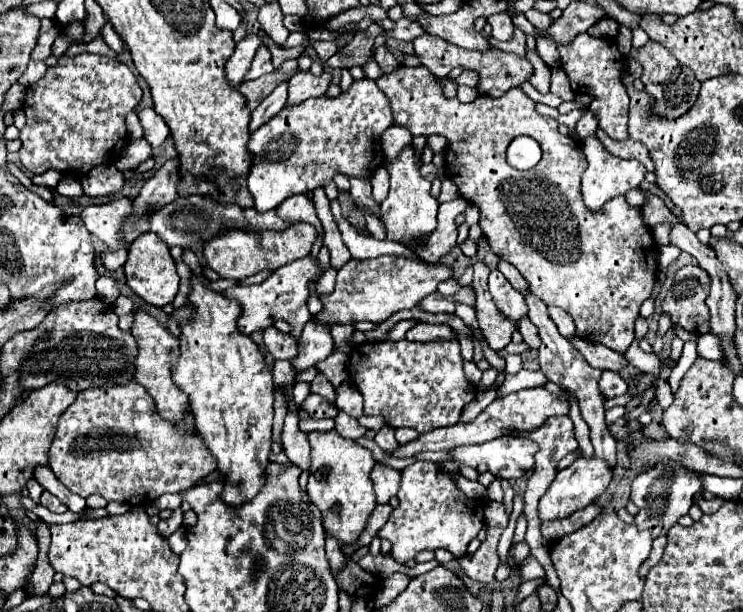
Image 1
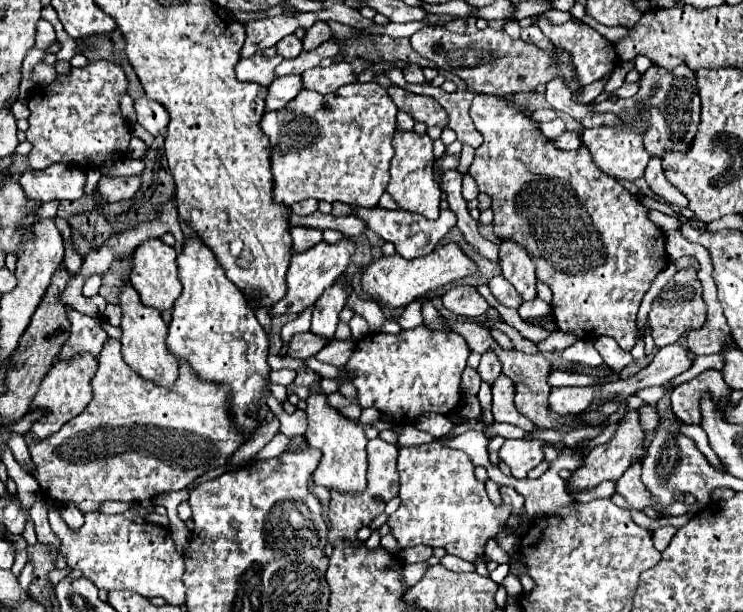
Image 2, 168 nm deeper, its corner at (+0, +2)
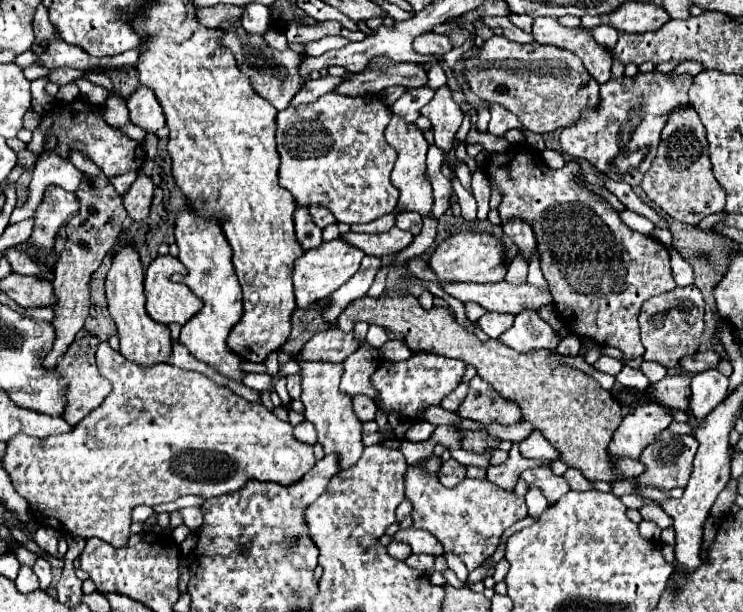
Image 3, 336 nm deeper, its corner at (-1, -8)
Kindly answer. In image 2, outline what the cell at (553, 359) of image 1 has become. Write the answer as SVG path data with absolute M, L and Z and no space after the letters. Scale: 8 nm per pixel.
M501 242L499 258L501 258L503 276L515 286L521 298L535 300L537 280L535 280L535 266L531 262L531 256L527 256L527 252L515 242Z

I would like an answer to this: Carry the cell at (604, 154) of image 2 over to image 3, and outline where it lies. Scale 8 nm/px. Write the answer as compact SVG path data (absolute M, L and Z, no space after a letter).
M638 72L628 78L622 76L618 80L608 80L600 84L600 102L596 108L588 108L576 120L576 124L562 128L560 144L562 152L584 158L592 166L596 166L602 174L612 180L622 180L630 186L642 182L648 172L656 148L660 144L662 128L666 126L670 114L676 108L688 108L688 90L694 82L694 76L682 74L676 78L668 78L662 72Z

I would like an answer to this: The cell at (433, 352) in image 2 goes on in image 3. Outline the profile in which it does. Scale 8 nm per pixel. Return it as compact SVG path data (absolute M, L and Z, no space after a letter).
M412 354L410 360L406 362L380 362L378 370L374 372L372 376L372 384L374 388L380 392L380 400L376 402L384 412L398 412L406 418L416 418L420 410L428 408L428 406L438 406L442 402L444 396L448 396L458 384L460 384L460 378L464 374L464 362L460 360L452 360L452 358L440 358L438 354Z

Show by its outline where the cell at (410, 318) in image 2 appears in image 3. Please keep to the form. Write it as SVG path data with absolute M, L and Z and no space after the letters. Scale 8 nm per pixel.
M388 340L382 348L380 348L380 358L382 360L390 360L390 362L404 362L412 356L412 352L404 346L404 342L400 340Z

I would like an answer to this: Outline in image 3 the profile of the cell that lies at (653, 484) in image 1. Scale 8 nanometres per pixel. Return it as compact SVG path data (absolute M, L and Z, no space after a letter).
M664 430L664 434L658 434L640 454L640 462L646 466L646 472L638 478L638 484L660 488L664 492L684 488L688 474L692 474L696 446L698 442L694 436L676 436L670 430Z

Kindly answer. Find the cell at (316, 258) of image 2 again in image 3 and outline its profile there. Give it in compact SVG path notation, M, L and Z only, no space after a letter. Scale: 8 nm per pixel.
M336 238L332 242L322 242L318 248L308 250L302 258L296 260L296 266L294 266L296 304L300 308L306 308L320 298L328 298L332 292L336 292L344 282L348 282L356 274L356 270L360 268L360 260L364 256L366 254L360 248L344 242L342 238Z

